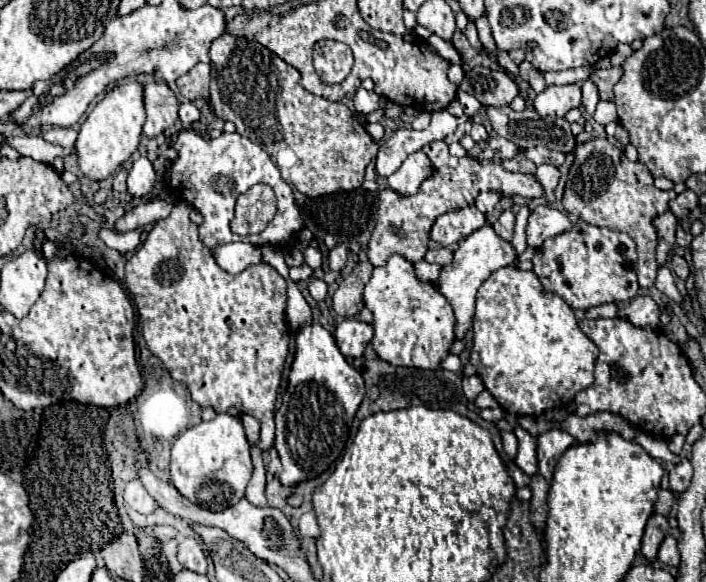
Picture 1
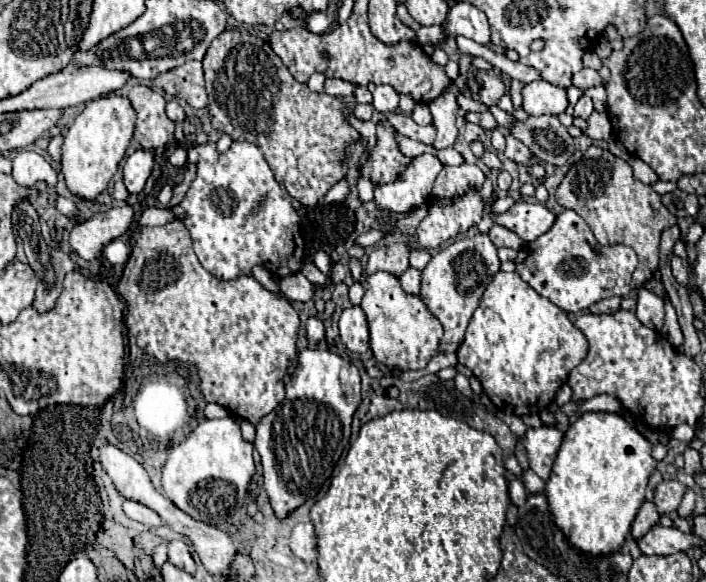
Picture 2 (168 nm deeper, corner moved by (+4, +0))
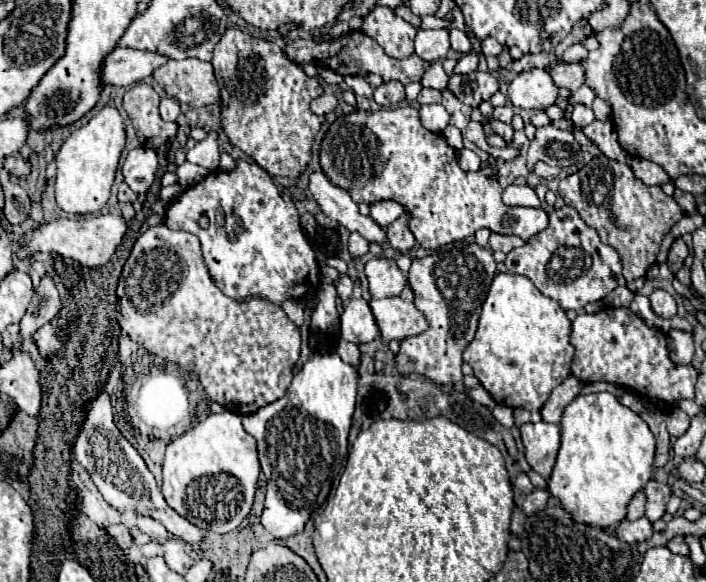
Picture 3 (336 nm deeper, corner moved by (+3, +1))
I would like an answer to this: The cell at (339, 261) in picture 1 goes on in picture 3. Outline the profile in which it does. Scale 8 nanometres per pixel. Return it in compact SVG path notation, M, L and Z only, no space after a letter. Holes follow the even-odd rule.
M343 275L337 283L337 293L339 293L341 301L347 301L351 297L351 291L353 291L353 281L347 275Z

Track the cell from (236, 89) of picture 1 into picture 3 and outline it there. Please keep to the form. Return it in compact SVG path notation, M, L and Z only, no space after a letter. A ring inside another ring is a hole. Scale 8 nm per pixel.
M229 27L213 51L223 107L223 129L231 143L249 155L269 175L299 177L311 159L313 137L323 119L309 111L309 101L323 95L317 79L307 77L283 49Z

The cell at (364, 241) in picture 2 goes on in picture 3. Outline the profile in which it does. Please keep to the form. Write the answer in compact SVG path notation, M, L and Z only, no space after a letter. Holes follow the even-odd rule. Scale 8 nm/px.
M403 215L385 229L389 245L393 249L397 249L399 253L409 253L415 247L415 237L407 227L407 219L409 219L409 215Z

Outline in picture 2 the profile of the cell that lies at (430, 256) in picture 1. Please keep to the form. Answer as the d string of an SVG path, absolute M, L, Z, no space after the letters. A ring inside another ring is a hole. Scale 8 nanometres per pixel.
M418 248L418 250L412 250L412 252L410 252L410 266L412 266L412 268L424 270L430 260L432 260L432 254L430 254L426 248Z

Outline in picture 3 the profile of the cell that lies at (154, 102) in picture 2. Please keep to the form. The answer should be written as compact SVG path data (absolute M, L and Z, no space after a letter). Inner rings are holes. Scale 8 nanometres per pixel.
M137 83L129 87L123 95L123 109L127 111L141 145L157 149L177 133L175 123L167 123L159 117L159 95L151 85Z

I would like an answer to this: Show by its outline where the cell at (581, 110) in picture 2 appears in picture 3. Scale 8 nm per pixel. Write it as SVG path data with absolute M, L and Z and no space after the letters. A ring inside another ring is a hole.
M575 105L575 109L573 109L573 123L577 127L587 127L593 121L595 121L595 115L593 115L591 107L587 107L587 105Z

